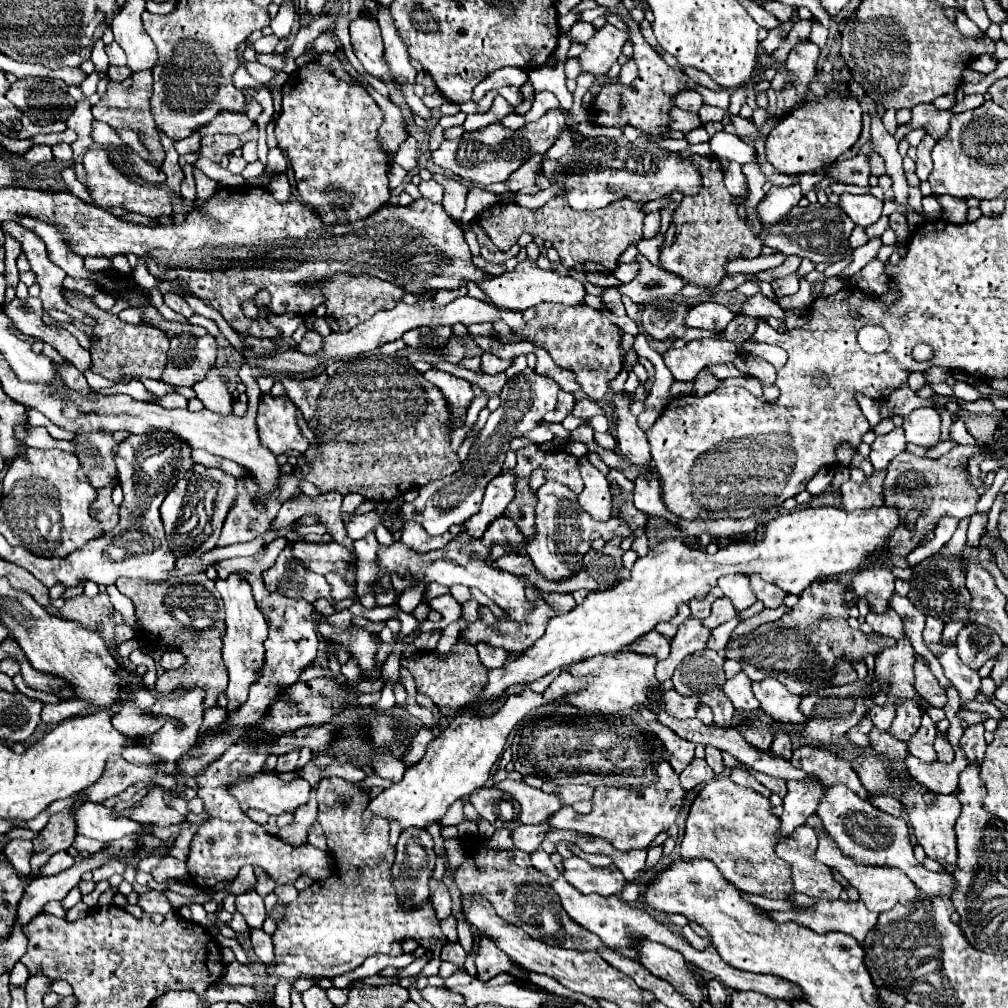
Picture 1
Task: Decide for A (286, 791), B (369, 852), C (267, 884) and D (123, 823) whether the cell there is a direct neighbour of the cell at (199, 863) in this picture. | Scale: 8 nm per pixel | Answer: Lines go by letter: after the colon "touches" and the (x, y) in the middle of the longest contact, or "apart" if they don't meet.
A: touches (238, 781)
B: touches (332, 868)
C: touches (267, 873)
D: apart

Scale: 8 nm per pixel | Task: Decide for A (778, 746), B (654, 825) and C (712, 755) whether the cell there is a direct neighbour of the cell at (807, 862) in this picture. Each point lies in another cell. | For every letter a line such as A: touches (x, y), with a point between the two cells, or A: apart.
A: apart
B: apart
C: apart

